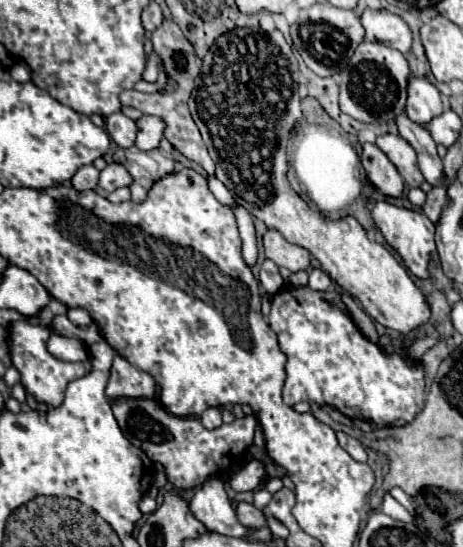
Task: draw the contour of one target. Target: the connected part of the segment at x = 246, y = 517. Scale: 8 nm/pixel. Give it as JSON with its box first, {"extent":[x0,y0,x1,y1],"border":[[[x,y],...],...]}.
{"extent":[235,501,265,527],"border":[[[245,501],[237,503],[235,513],[237,513],[239,521],[241,521],[243,525],[247,525],[247,527],[259,527],[259,525],[265,525],[263,513],[261,513],[255,505],[251,505],[251,503],[245,503]]]}

